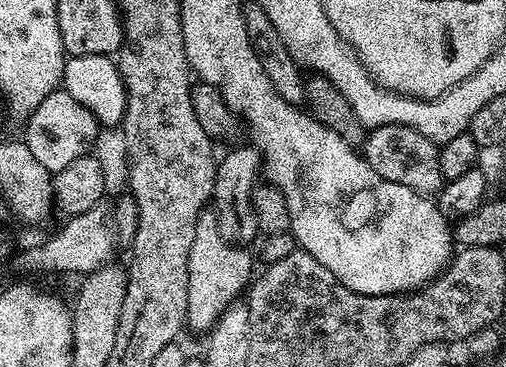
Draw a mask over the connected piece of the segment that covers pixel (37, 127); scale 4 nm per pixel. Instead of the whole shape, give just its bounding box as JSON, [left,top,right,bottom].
[23,89,99,173]

